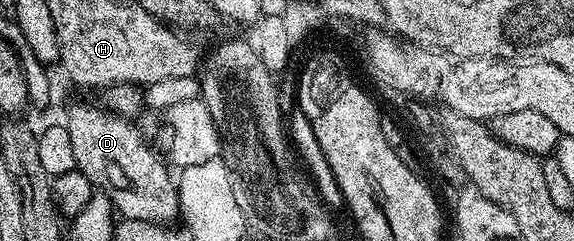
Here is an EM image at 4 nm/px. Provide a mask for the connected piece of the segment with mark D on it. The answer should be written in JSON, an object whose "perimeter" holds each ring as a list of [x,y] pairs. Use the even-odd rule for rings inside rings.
{"perimeter":[[[74,104],[70,109],[66,112],[66,117],[64,117],[64,123],[66,129],[68,130],[69,137],[72,138],[72,151],[76,156],[76,169],[79,172],[82,172],[86,177],[91,180],[99,189],[109,190],[108,195],[112,201],[113,207],[116,209],[117,215],[121,217],[122,220],[143,220],[144,222],[152,222],[153,224],[165,224],[169,225],[171,222],[177,221],[180,216],[180,209],[178,207],[178,186],[175,180],[175,177],[172,175],[170,177],[171,169],[167,167],[164,163],[162,165],[162,160],[157,156],[156,153],[153,152],[152,149],[146,145],[146,140],[144,137],[138,133],[138,128],[136,125],[132,124],[127,117],[117,114],[111,110],[107,110],[105,107],[97,108],[94,104]],[[126,179],[126,185],[118,184],[114,189],[106,189],[113,186],[117,180]]]}

